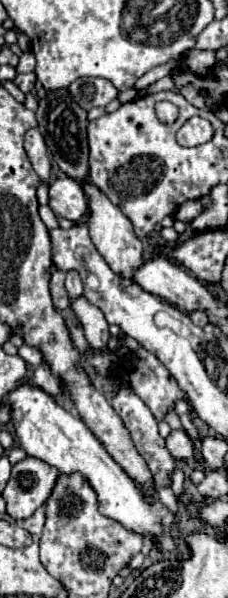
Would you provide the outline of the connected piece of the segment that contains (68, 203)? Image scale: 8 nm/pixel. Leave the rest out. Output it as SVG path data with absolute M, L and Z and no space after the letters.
M70 177L56 179L50 185L50 203L48 205L56 217L66 217L72 221L80 219L88 209L88 201L86 201L82 187L76 185L76 181L72 181Z

